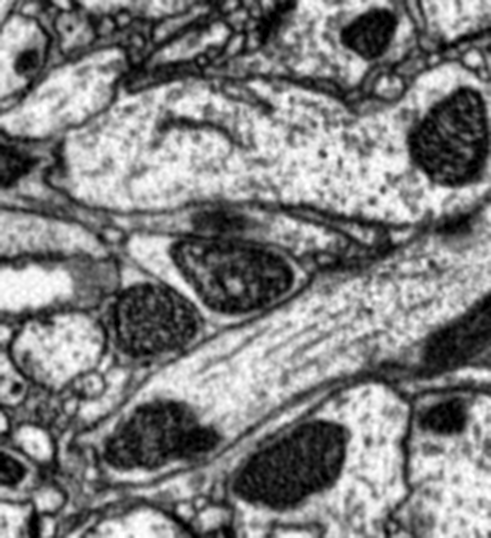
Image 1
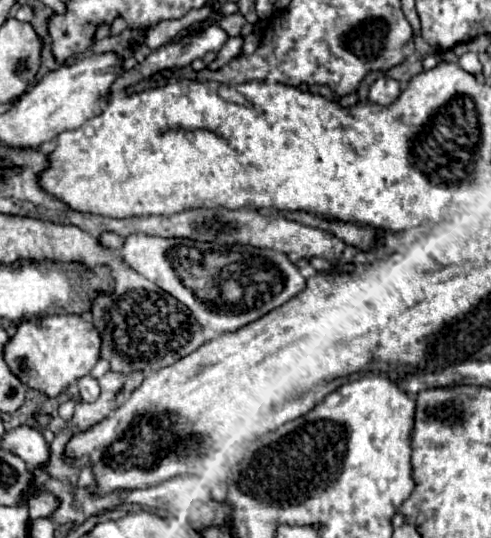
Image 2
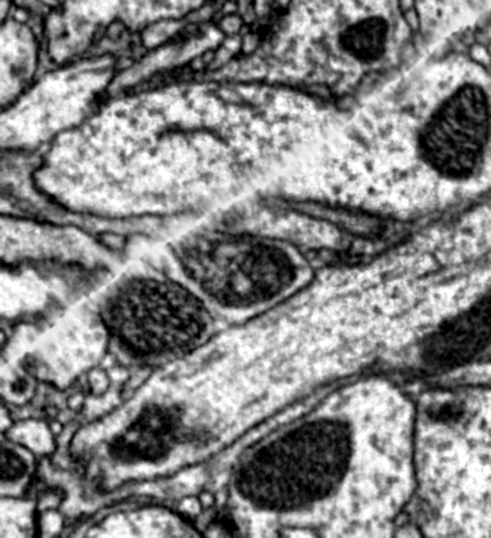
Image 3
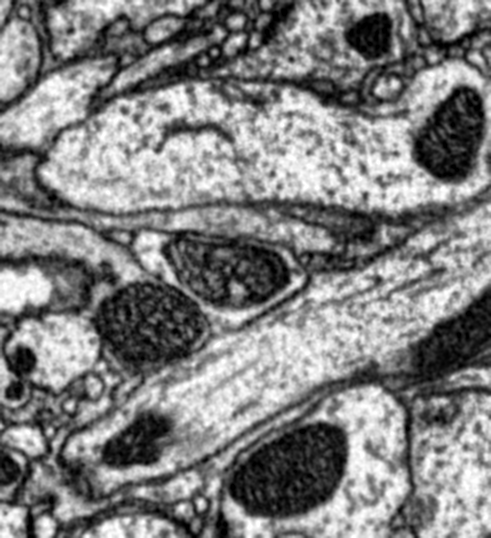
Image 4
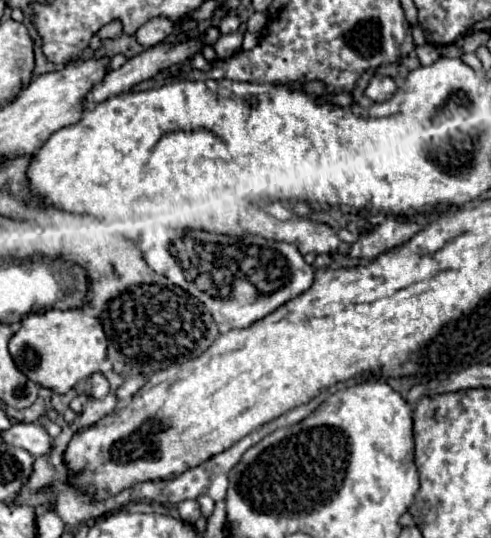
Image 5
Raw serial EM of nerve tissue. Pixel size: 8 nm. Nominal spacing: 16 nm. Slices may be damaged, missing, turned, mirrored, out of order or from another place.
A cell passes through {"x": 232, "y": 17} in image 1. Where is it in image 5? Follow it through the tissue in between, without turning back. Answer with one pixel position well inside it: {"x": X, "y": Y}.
{"x": 230, "y": 24}

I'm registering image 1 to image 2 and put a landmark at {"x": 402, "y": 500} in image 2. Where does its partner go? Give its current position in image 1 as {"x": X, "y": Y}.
{"x": 398, "y": 504}

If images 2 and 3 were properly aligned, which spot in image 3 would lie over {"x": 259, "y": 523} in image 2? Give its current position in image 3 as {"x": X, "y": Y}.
{"x": 260, "y": 523}

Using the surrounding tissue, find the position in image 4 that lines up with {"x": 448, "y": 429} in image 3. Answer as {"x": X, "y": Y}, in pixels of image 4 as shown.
{"x": 443, "y": 433}

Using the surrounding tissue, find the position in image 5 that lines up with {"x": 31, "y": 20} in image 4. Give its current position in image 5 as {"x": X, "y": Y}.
{"x": 25, "y": 21}

